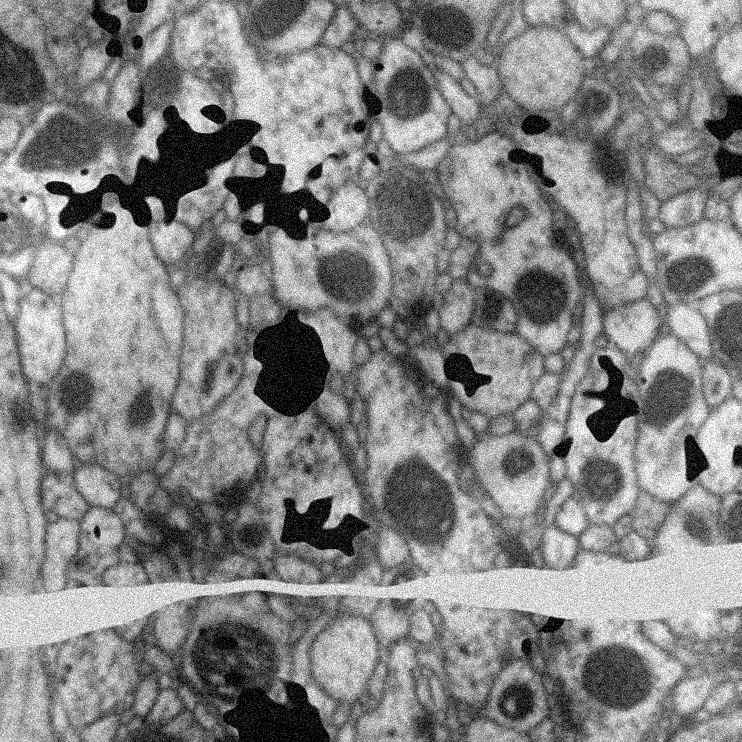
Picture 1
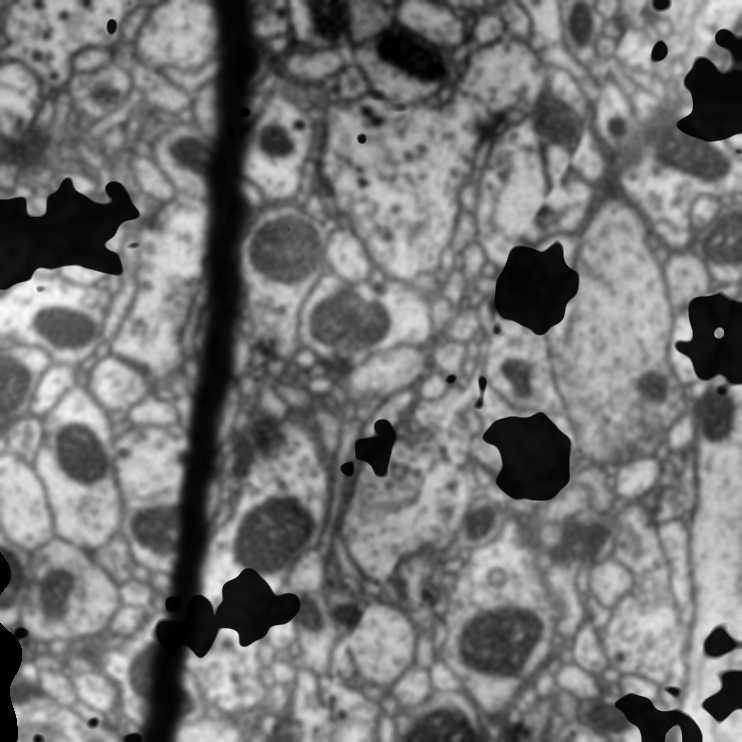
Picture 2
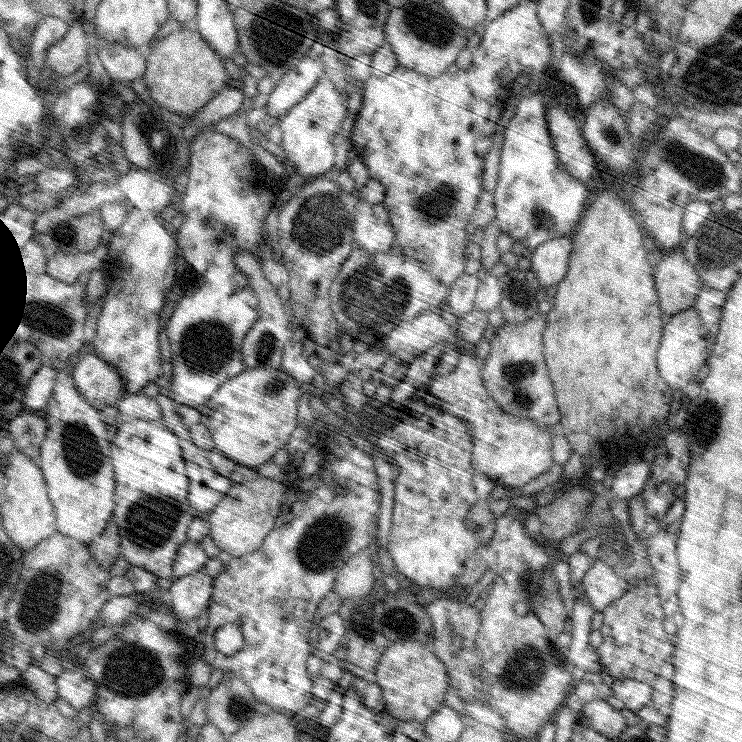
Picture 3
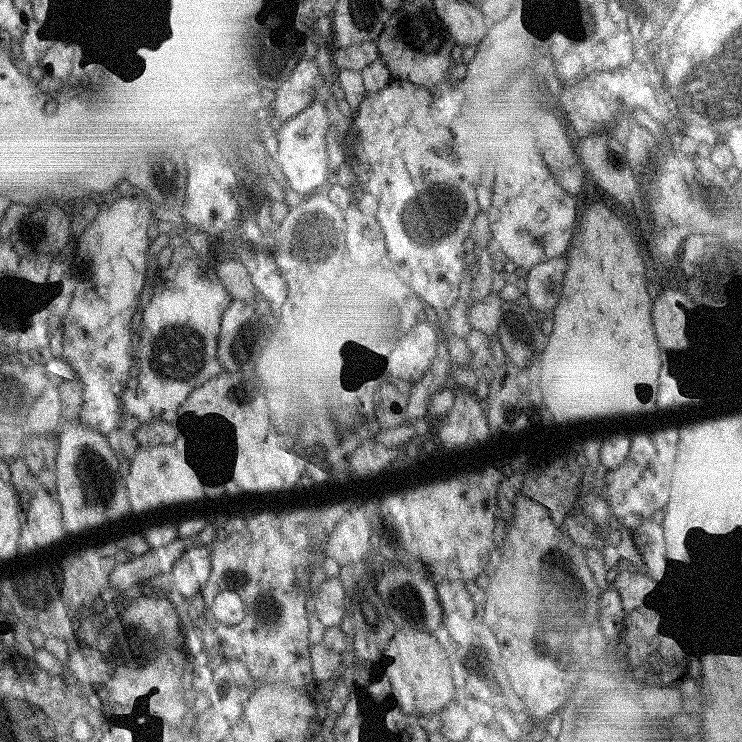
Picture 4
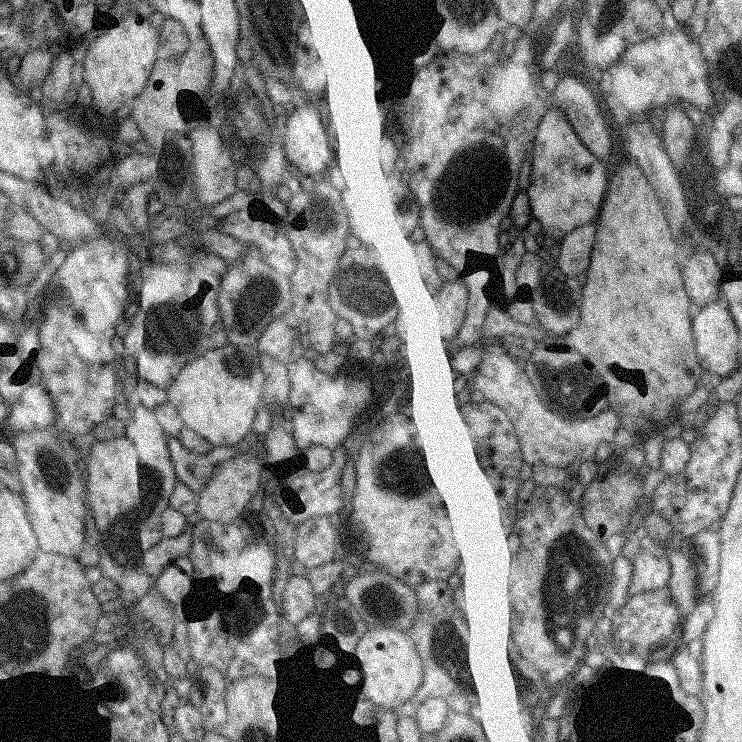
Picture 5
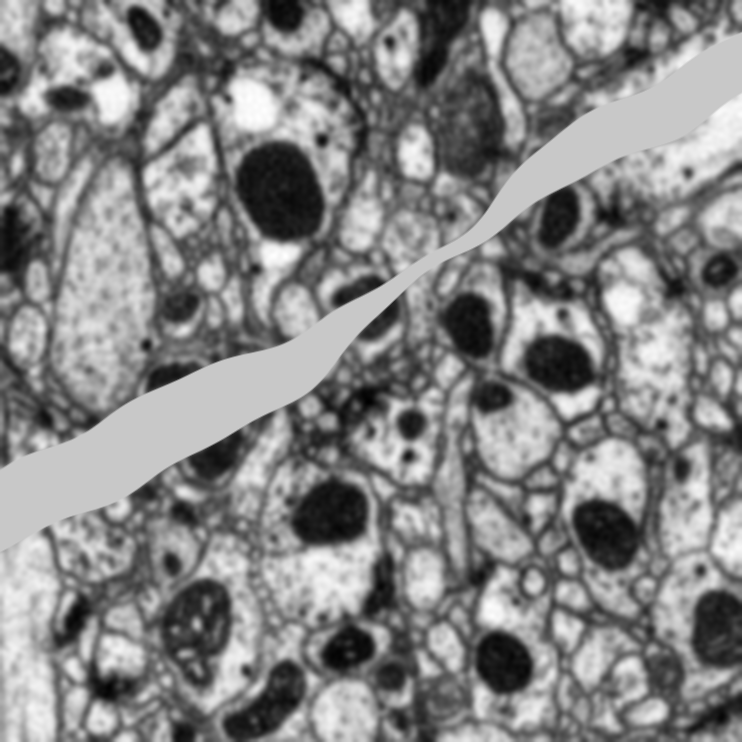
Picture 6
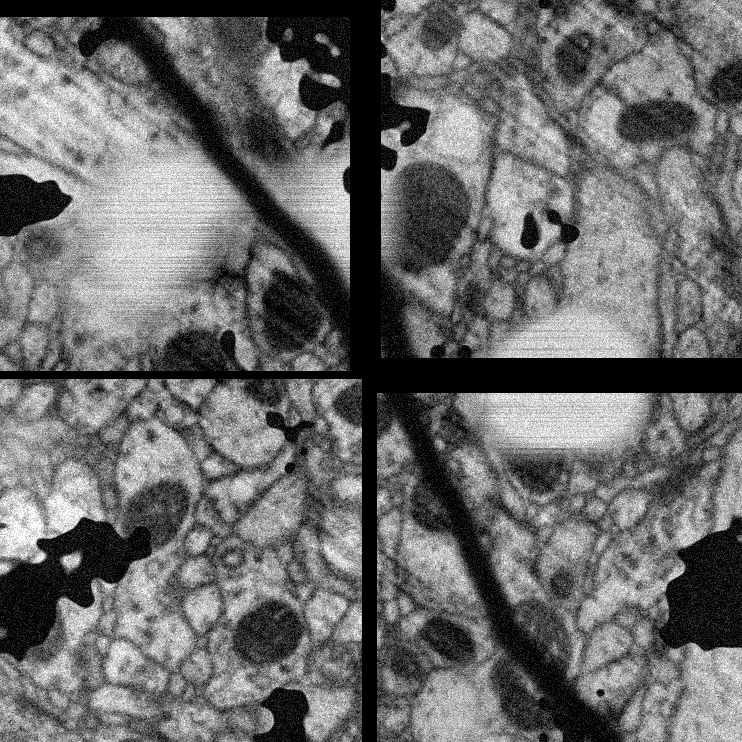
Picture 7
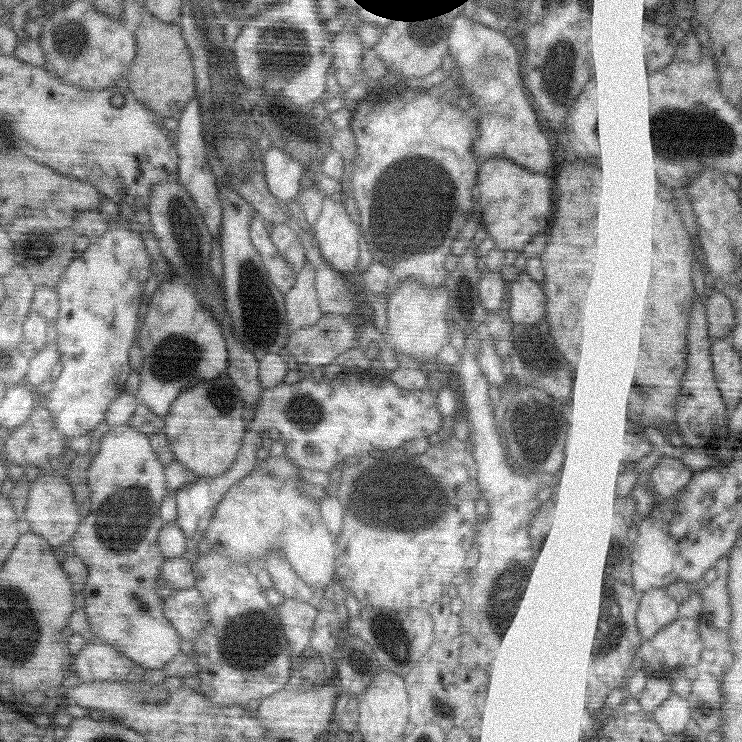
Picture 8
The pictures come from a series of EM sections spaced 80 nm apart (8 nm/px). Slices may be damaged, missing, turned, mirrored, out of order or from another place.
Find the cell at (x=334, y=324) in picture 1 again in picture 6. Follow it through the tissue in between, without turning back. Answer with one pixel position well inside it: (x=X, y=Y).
(x=295, y=316)

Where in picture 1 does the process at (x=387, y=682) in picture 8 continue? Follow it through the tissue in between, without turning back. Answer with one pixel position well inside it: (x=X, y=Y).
(x=343, y=652)

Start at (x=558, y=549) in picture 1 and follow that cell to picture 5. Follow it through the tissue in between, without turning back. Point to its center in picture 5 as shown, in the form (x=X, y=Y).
(x=176, y=584)

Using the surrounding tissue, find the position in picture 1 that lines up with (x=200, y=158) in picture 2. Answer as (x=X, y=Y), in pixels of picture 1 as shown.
(x=579, y=116)

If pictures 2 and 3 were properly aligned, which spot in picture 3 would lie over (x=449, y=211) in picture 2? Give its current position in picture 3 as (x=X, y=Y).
(x=469, y=184)

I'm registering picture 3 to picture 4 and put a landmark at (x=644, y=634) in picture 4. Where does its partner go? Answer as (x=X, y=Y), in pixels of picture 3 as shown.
(x=616, y=628)

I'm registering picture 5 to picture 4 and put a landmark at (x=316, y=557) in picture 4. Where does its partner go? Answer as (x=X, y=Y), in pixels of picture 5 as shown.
(x=286, y=561)

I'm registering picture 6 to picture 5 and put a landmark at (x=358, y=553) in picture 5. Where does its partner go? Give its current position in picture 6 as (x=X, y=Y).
(x=378, y=594)

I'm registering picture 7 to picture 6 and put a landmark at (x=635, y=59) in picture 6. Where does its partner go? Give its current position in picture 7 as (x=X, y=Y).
(x=100, y=80)

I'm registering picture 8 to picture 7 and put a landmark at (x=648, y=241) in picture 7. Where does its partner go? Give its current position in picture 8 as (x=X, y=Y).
(x=677, y=250)

